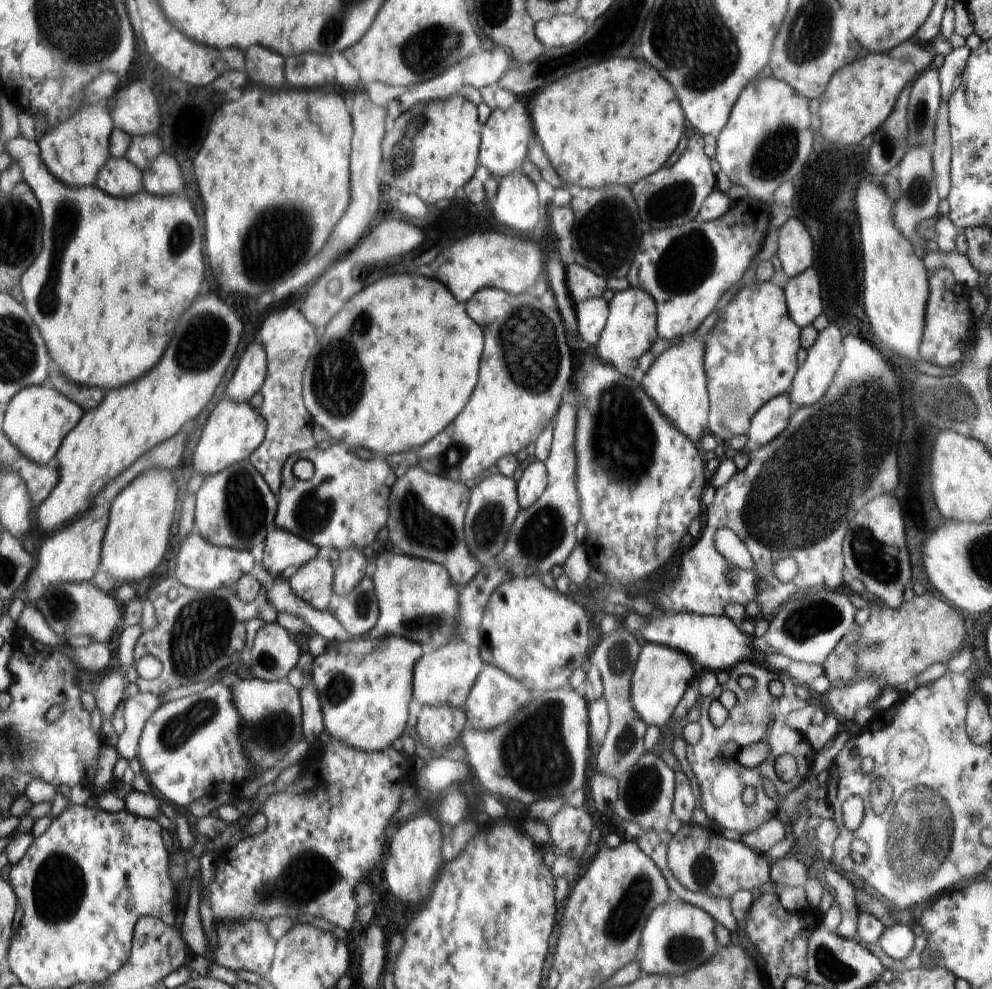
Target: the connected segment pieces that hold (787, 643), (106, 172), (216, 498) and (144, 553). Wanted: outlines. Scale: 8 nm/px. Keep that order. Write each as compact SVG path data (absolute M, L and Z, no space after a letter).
M822 589L802 600L784 602L774 616L768 618L768 630L760 638L753 637L750 646L759 652L780 653L790 660L823 665L840 640L854 626L857 608L852 606L847 589Z
M110 156L98 172L94 185L110 196L124 198L134 196L144 189L141 171L125 157Z
M248 460L234 462L234 465L228 466L218 474L206 476L195 495L194 505L195 529L202 534L202 538L212 542L214 546L251 550L256 544L264 542L264 536L269 534L272 528L275 528L276 498L274 498L272 491L268 490L268 484L265 482L264 476Z
M152 468L142 472L110 504L109 525L101 547L100 569L116 578L119 585L138 584L164 558L176 512L178 486L170 470Z

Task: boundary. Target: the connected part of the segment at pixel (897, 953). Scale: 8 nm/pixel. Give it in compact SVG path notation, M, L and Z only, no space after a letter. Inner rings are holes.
M894 924L890 927L884 926L877 944L886 956L894 960L904 960L910 956L916 937L908 926Z

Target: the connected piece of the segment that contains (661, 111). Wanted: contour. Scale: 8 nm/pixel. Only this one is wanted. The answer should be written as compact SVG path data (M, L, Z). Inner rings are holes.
M632 58L606 60L556 80L536 96L532 119L542 149L571 191L578 187L601 188L610 184L631 187L663 168L689 129L670 84L654 68Z

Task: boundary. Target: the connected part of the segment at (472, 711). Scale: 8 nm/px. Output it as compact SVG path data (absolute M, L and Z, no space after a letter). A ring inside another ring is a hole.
M486 665L486 668L481 670L480 677L477 682L474 682L474 687L470 690L469 697L462 706L466 715L466 724L476 730L492 730L504 722L512 720L530 702L532 697L534 694L520 680L504 674L504 670L500 670L496 666Z

